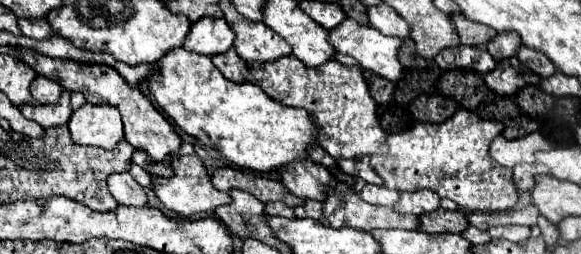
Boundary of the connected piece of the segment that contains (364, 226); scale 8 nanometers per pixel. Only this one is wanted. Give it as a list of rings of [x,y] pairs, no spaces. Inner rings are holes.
[[[345,183],[331,189],[323,201],[323,213],[329,219],[331,227],[351,227],[359,231],[373,229],[409,229],[419,227],[417,215],[403,215],[387,207],[365,203],[353,189]]]

